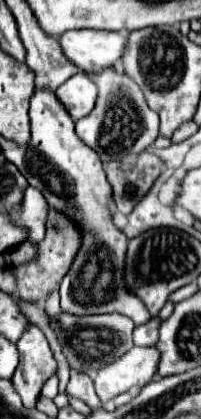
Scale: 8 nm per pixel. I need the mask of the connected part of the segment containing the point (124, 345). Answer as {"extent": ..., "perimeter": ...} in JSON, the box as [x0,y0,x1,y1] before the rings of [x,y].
{"extent":[51,313,133,373],"perimeter":[[[109,313],[109,315],[87,315],[87,317],[73,317],[73,315],[61,315],[61,331],[59,327],[51,321],[51,327],[61,341],[63,353],[69,361],[69,367],[75,371],[83,373],[95,373],[103,365],[115,361],[123,353],[127,353],[133,347],[131,341],[131,331],[133,331],[133,321],[125,315],[119,313]]]}

